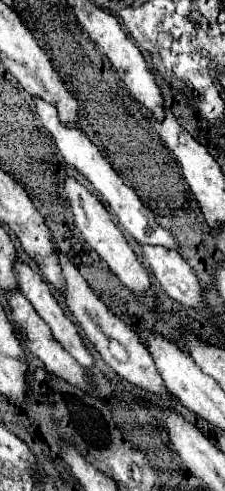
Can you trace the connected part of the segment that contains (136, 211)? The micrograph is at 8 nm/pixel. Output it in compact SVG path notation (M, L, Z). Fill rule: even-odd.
M35 98L37 100L37 116L39 120L45 124L45 128L49 130L59 154L63 156L63 160L73 166L85 180L89 180L89 184L101 192L101 196L105 198L105 202L109 204L111 212L113 214L119 214L119 220L121 224L125 226L125 230L141 244L161 244L165 248L171 248L171 250L177 250L177 242L171 238L171 234L167 230L163 230L157 222L155 222L155 216L153 212L139 200L139 196L135 194L135 190L131 186L127 186L119 176L117 172L113 170L113 166L107 162L107 158L99 152L99 148L89 140L89 136L79 130L75 124L63 124L59 120L59 114L57 114L57 108L41 98Z

